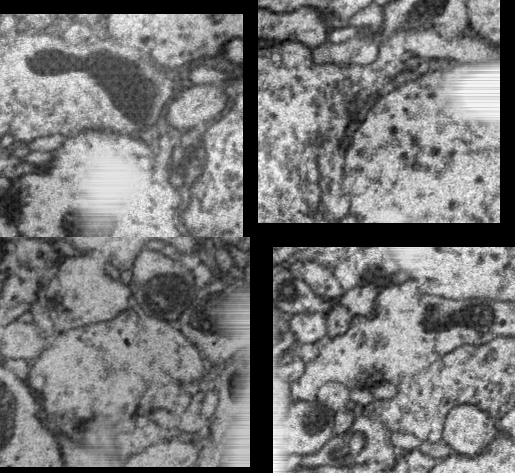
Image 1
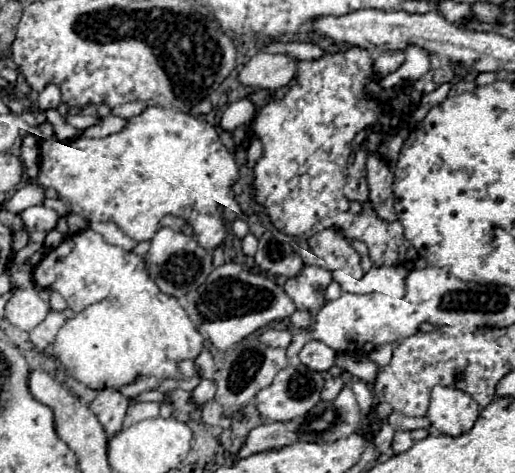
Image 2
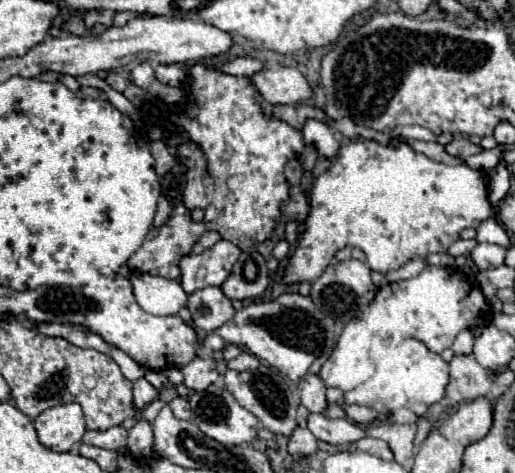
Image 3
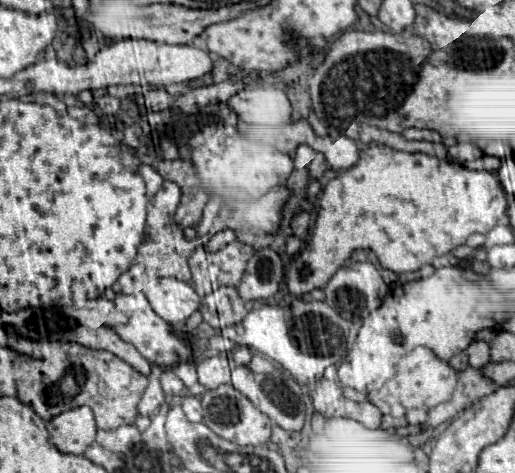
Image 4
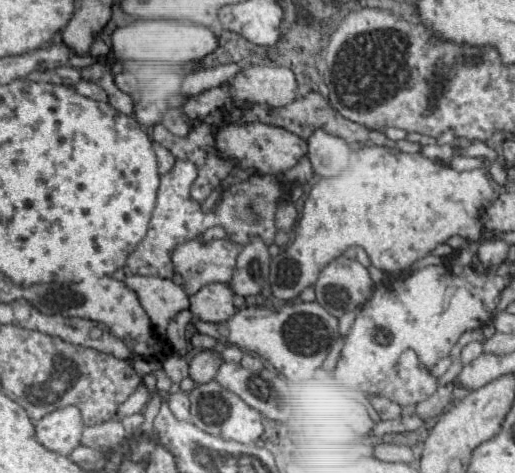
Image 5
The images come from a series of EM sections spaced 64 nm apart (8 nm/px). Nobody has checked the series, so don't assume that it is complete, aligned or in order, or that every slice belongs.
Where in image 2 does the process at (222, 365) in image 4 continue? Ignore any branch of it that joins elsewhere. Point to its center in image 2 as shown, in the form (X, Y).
(318, 357)

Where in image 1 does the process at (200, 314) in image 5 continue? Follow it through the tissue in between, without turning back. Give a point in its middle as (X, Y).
(311, 329)

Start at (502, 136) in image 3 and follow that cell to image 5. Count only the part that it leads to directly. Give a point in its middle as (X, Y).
(512, 149)

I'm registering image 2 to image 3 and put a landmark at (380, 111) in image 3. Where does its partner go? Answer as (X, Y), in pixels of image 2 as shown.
(175, 89)

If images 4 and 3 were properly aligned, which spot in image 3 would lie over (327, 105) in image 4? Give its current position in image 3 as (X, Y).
(339, 84)

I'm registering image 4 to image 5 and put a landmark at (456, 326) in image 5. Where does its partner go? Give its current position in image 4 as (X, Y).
(468, 328)

